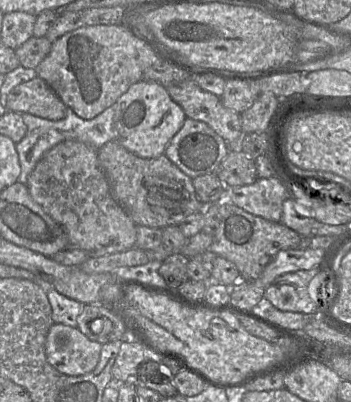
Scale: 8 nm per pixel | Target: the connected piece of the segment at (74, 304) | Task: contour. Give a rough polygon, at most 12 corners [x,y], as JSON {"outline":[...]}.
{"outline":[[41,279],[54,323],[77,327],[83,304]]}

